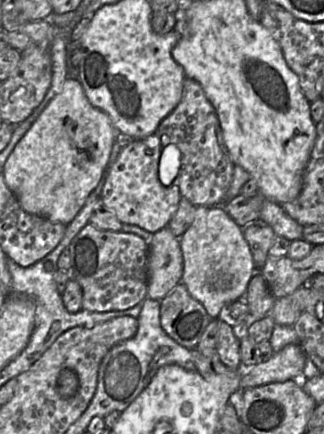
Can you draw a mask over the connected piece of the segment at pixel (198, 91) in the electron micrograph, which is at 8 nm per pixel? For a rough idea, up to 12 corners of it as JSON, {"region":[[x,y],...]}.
{"region":[[195,80],[159,124],[158,175],[222,206],[235,164]]}

